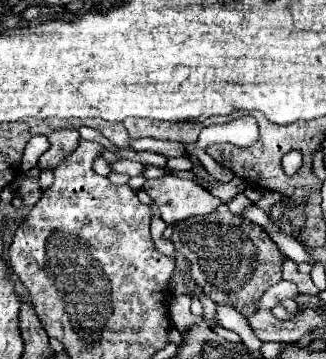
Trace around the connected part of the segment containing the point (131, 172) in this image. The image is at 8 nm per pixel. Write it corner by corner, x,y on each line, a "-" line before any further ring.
121,159
120,161
110,163
110,166
112,171
126,174
130,177
142,175
145,168
145,165
127,159

